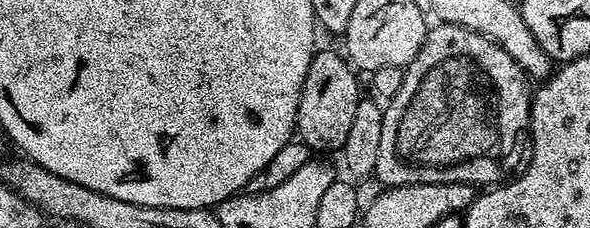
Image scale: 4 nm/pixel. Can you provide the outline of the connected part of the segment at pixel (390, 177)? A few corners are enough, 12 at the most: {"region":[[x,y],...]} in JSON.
{"region":[[432,24],[383,109],[380,186],[478,182],[528,128],[522,67]]}

